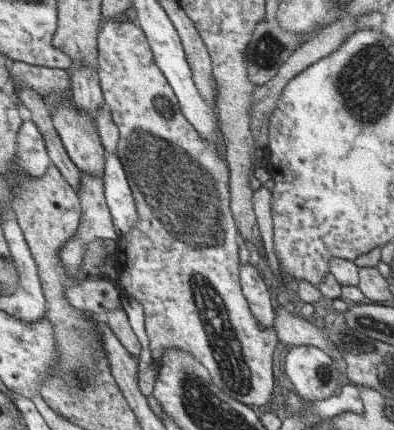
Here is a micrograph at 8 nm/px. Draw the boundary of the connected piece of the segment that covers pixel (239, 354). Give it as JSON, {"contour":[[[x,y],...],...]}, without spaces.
{"contour":[[[122,16],[105,19],[97,34],[97,43],[99,56],[96,76],[102,90],[104,105],[109,108],[112,122],[117,127],[116,156],[123,168],[127,185],[133,195],[135,212],[137,212],[137,221],[134,228],[127,234],[121,234],[117,237],[114,262],[118,264],[119,275],[116,275],[114,283],[119,288],[121,296],[134,298],[141,304],[144,314],[144,330],[149,341],[149,352],[157,367],[159,359],[166,354],[167,350],[181,348],[181,350],[191,352],[205,368],[209,368],[211,380],[223,394],[246,405],[263,406],[263,404],[271,404],[271,400],[275,400],[275,396],[277,396],[275,392],[279,392],[275,388],[275,384],[279,384],[279,380],[275,380],[275,376],[279,376],[279,372],[275,372],[275,352],[279,352],[280,342],[275,328],[272,326],[263,328],[262,325],[258,324],[256,316],[251,312],[251,303],[246,300],[245,294],[242,292],[239,267],[243,266],[243,237],[242,231],[234,225],[231,215],[230,167],[227,164],[227,159],[219,156],[221,144],[199,137],[197,131],[181,115],[181,108],[179,108],[179,102],[175,98],[173,88],[169,86],[167,78],[162,76],[154,63],[144,32],[133,21],[124,20]]]}

